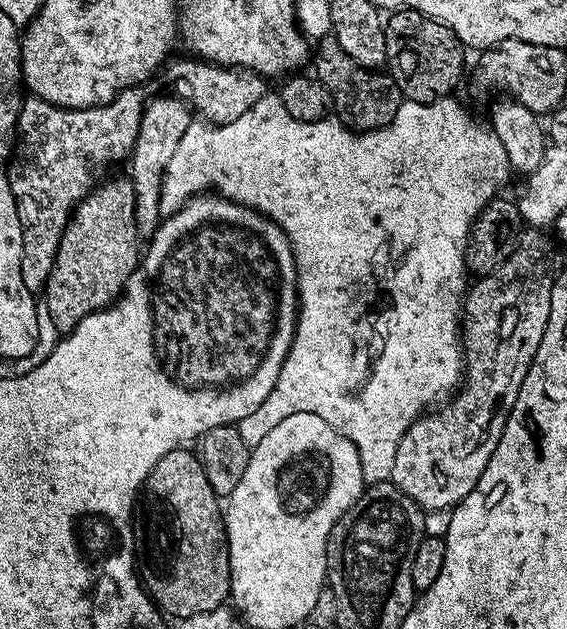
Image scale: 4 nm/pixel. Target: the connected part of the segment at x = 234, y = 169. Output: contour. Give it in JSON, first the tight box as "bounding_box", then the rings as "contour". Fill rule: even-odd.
{"bounding_box":[163,93,511,485],"contour":[[[267,93],[262,99],[255,101],[255,105],[251,105],[251,109],[243,113],[243,117],[235,117],[235,121],[216,125],[205,121],[193,121],[190,122],[187,133],[183,133],[183,141],[179,141],[179,147],[171,156],[167,176],[167,198],[163,203],[166,212],[178,211],[194,195],[216,193],[223,199],[241,203],[252,211],[266,215],[289,238],[289,244],[293,247],[293,259],[297,262],[297,275],[305,275],[305,271],[309,271],[309,267],[317,263],[317,279],[305,279],[305,283],[297,283],[297,328],[293,334],[291,349],[283,361],[279,381],[275,381],[275,389],[271,389],[267,401],[263,401],[263,405],[259,405],[255,413],[243,417],[239,424],[243,441],[247,444],[263,441],[263,437],[267,437],[267,433],[271,433],[271,429],[275,429],[275,425],[279,425],[283,417],[291,417],[291,413],[315,413],[315,417],[323,417],[323,421],[330,423],[338,433],[355,445],[366,484],[381,485],[389,479],[391,469],[395,465],[395,449],[399,449],[403,433],[407,433],[409,426],[426,408],[448,400],[458,390],[463,379],[461,324],[467,292],[465,249],[468,245],[469,231],[481,210],[491,200],[498,198],[497,186],[508,181],[511,168],[507,161],[507,149],[503,149],[503,141],[499,141],[496,133],[484,122],[476,123],[465,112],[464,105],[456,103],[455,100],[456,98],[446,97],[433,103],[403,105],[395,113],[393,122],[388,123],[386,127],[358,133],[346,127],[336,117],[314,123],[297,121],[287,113],[280,94]]]}

